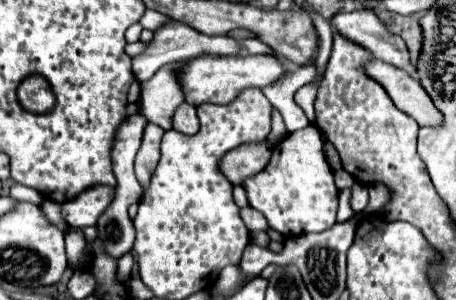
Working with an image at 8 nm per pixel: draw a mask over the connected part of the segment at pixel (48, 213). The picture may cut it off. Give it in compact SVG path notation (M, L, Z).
M43 200L39 206L41 206L41 212L45 214L45 218L47 218L53 226L57 226L61 232L67 232L67 230L69 230L69 224L67 224L67 220L63 218L61 204L59 204L59 202L53 202L53 200Z

